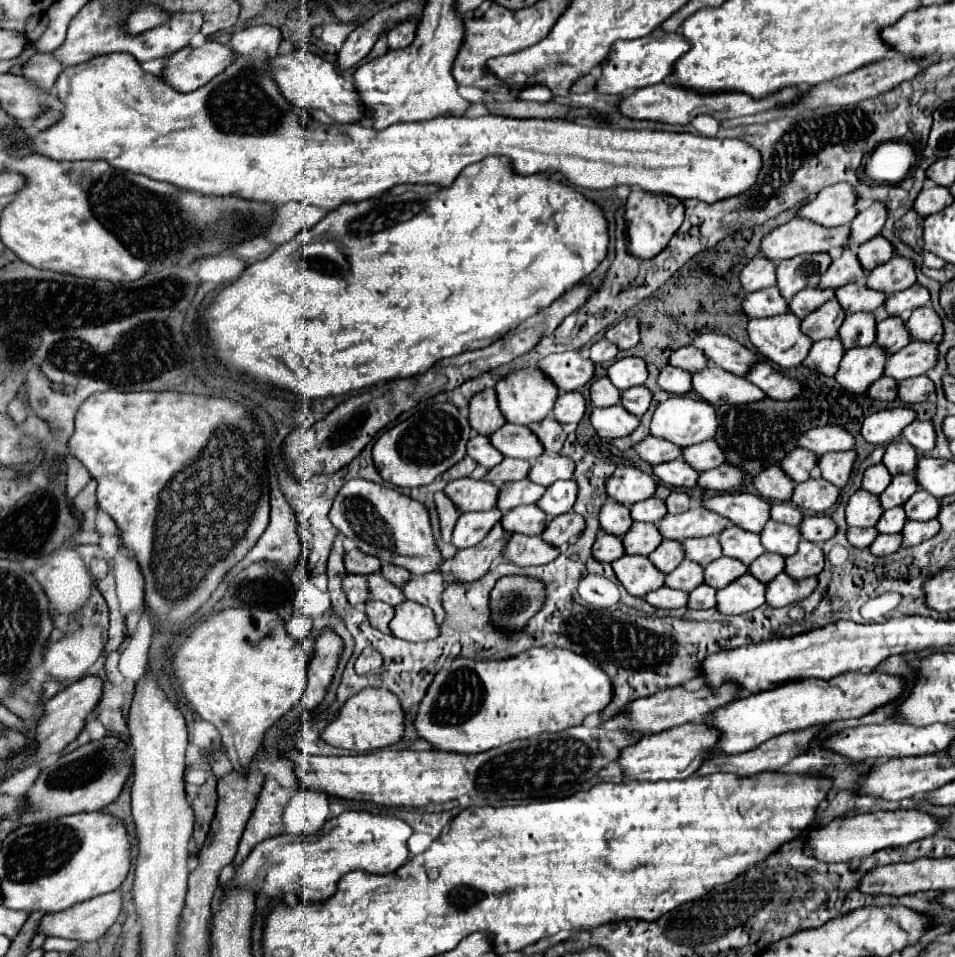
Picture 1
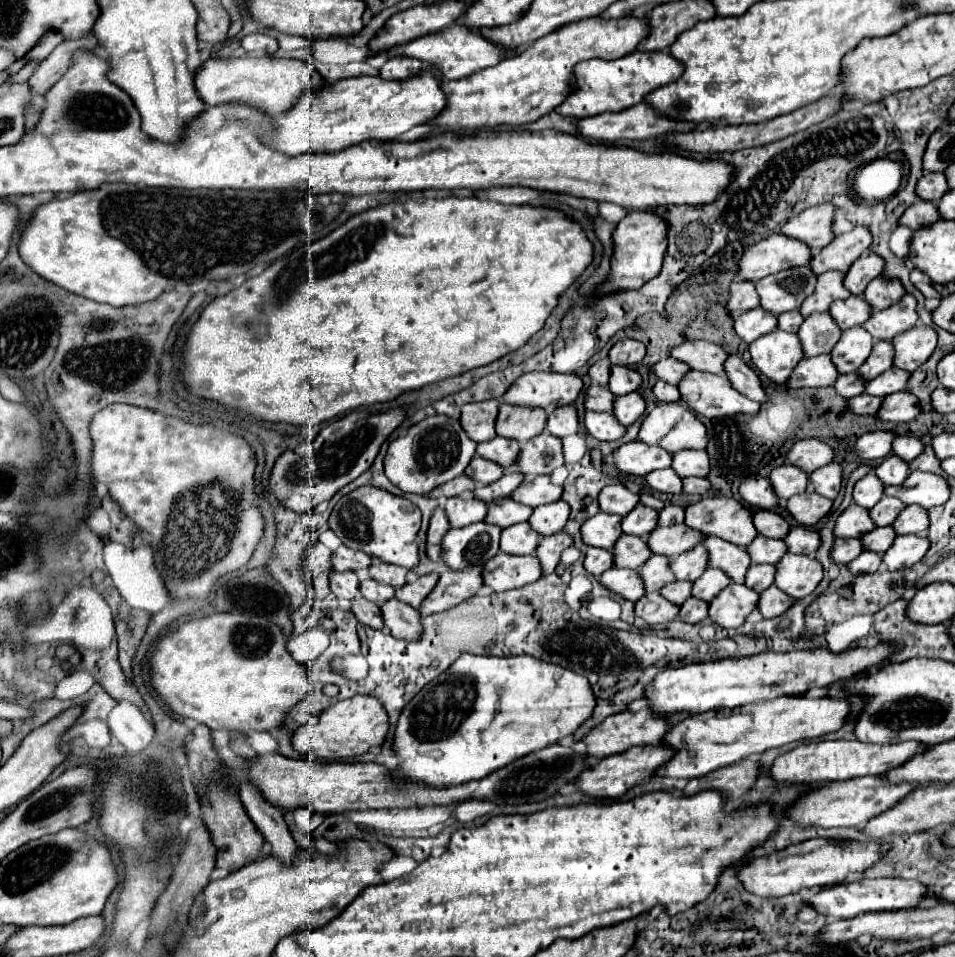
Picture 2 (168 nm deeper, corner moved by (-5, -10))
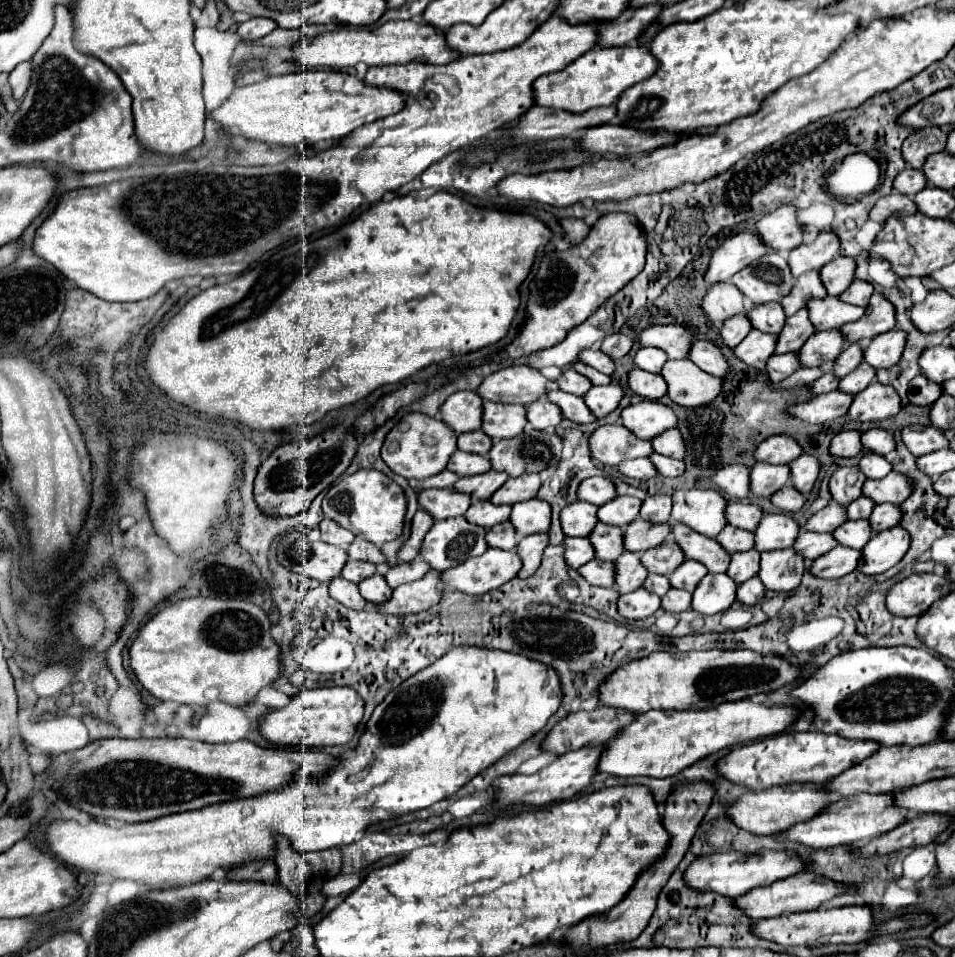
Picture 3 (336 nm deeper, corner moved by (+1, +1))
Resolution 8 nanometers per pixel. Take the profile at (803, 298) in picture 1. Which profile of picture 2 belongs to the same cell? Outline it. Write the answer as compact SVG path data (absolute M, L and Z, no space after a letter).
M791 311L777 317L777 329L787 331L787 333L797 333L801 323L803 323L803 317L799 315L799 311Z

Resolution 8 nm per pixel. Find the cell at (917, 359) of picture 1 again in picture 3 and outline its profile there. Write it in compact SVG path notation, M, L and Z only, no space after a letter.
M861 362L861 366L855 372L841 378L839 390L849 392L849 394L857 394L857 392L865 390L875 380L875 376L877 376L877 370L873 366L869 366L869 364L865 364L865 362Z

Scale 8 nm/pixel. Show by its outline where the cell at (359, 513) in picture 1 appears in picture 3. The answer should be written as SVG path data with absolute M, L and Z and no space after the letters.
M359 470L341 478L327 490L323 498L323 514L353 534L361 534L375 546L383 546L385 542L393 542L403 534L407 498L401 486L379 470Z

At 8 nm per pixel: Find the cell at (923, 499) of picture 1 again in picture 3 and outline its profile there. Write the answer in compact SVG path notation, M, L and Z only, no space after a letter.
M877 504L869 522L875 532L881 532L881 530L899 526L901 518L903 518L903 510L897 504Z

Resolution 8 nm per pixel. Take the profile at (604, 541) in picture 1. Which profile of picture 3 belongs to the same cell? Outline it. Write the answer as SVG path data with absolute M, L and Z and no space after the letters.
M567 538L563 544L567 546L565 562L575 570L595 558L593 544L589 544L589 538Z

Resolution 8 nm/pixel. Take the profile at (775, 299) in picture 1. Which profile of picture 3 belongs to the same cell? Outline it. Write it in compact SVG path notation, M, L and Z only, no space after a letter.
M741 314L741 316L731 316L729 320L725 320L723 328L721 328L721 336L725 340L727 346L735 348L751 330L753 326L749 324L749 318L747 314Z

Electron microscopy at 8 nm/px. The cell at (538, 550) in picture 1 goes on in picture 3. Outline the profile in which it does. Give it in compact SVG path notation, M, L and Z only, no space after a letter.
M489 548L485 554L465 560L457 568L443 572L447 590L459 590L465 594L485 594L515 578L521 570L521 558L515 550Z

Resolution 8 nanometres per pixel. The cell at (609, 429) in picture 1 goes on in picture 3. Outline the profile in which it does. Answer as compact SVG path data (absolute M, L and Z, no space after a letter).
M549 390L547 398L551 402L555 402L561 408L563 416L573 420L575 424L597 422L597 418L593 416L593 412L589 412L589 406L585 404L585 400L581 396L573 396L573 394L567 394L567 392L561 392L561 390Z

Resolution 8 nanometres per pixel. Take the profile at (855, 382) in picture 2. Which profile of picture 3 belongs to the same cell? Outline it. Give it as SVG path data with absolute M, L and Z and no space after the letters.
M829 372L829 374L823 374L819 380L815 380L809 388L813 394L823 394L823 392L837 390L837 384L839 384L839 378L831 376L831 372Z

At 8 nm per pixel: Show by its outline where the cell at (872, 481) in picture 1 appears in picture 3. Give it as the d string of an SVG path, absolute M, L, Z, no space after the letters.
M857 466L839 468L829 480L829 490L833 494L833 500L839 504L851 504L861 496L861 486L865 480L867 480L865 474Z

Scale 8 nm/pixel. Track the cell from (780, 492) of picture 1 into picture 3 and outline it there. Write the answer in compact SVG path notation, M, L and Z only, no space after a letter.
M741 464L725 466L715 474L713 482L731 500L745 500L751 496L749 468L747 466L741 466Z

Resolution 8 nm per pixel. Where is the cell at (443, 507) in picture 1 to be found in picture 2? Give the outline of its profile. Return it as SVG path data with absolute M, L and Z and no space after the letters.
M437 507L431 517L429 531L427 531L427 557L431 561L439 561L439 543L447 531L449 531L447 515L443 515L443 509Z

